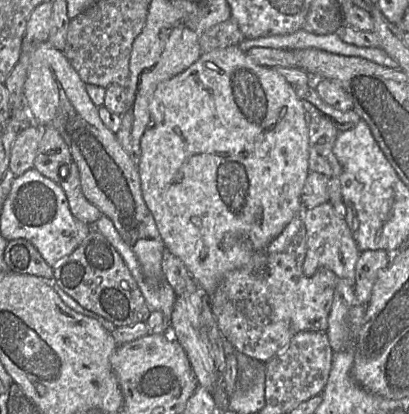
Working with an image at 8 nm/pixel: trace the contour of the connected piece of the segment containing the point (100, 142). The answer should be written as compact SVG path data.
M48 40L32 51L23 93L33 123L41 128L55 128L65 141L78 167L84 196L113 222L137 257L145 277L152 282L164 279L162 257L165 245L143 199L138 165L122 148L115 133L101 121L99 108L91 101L85 83L64 53Z

